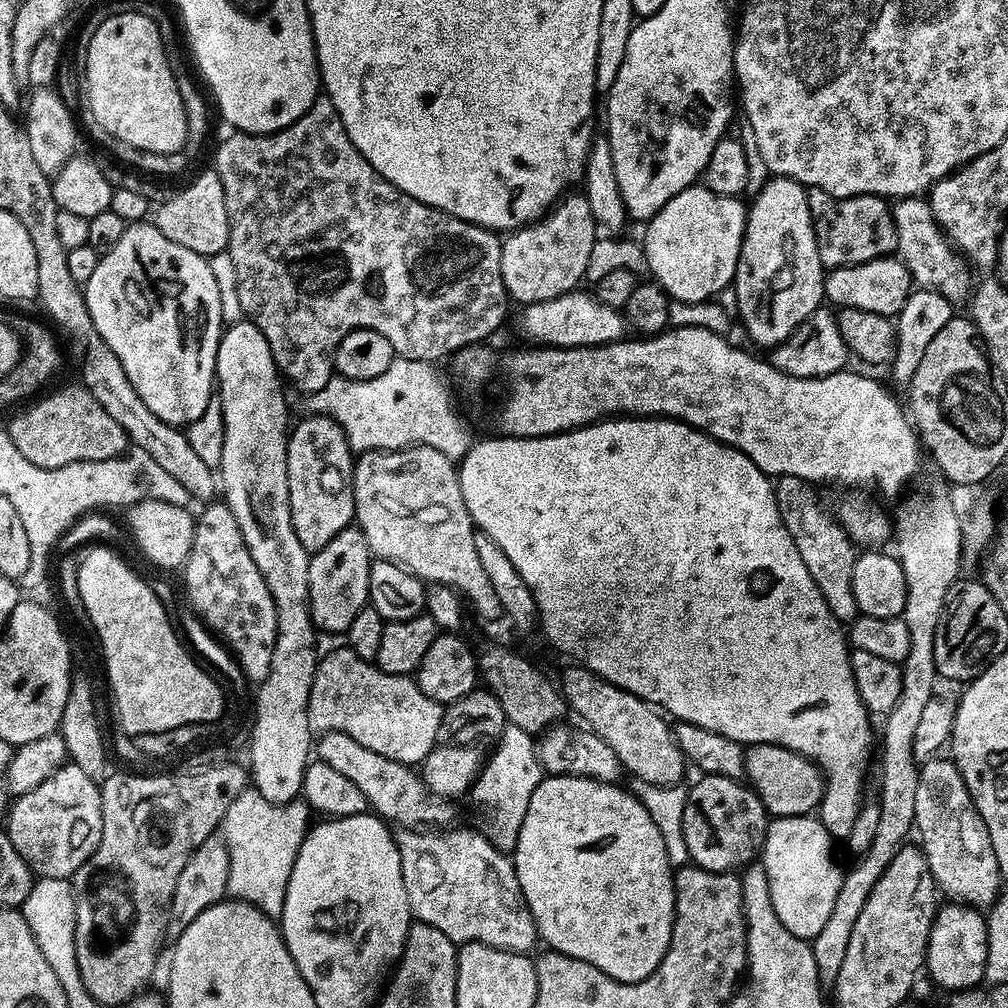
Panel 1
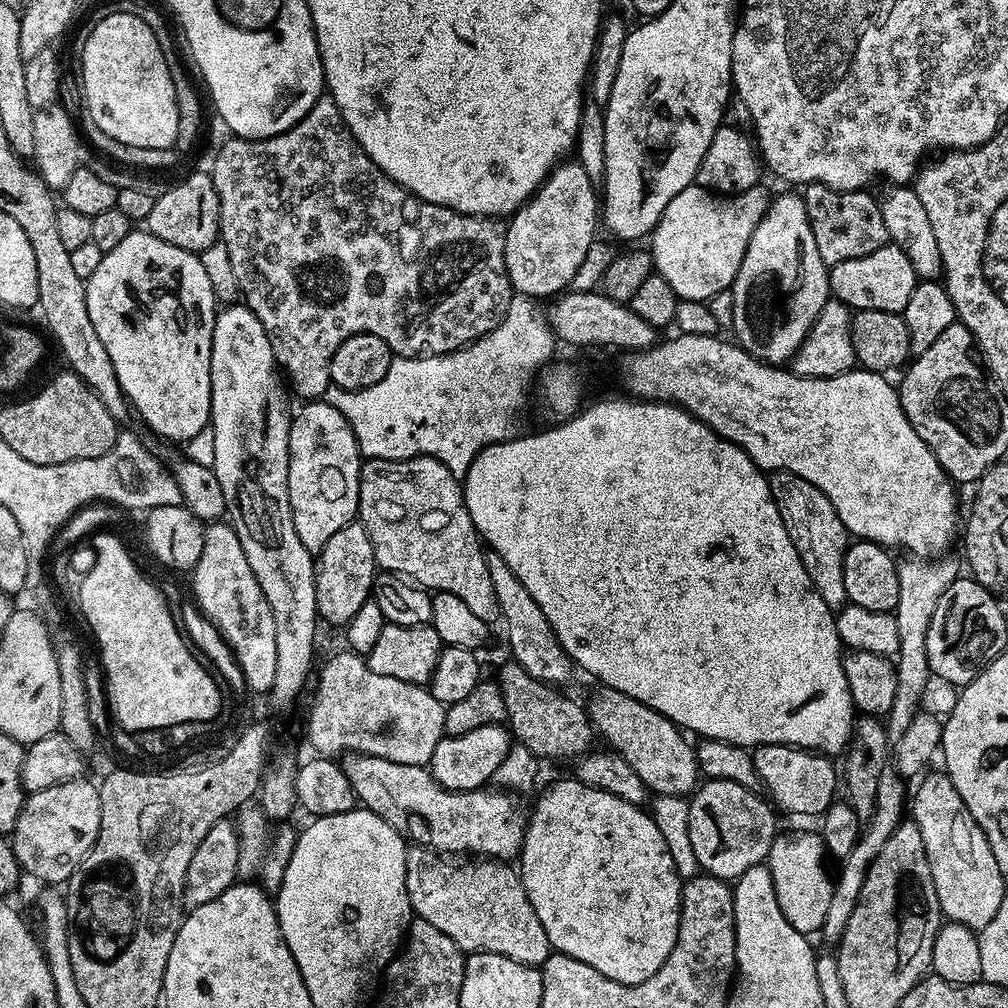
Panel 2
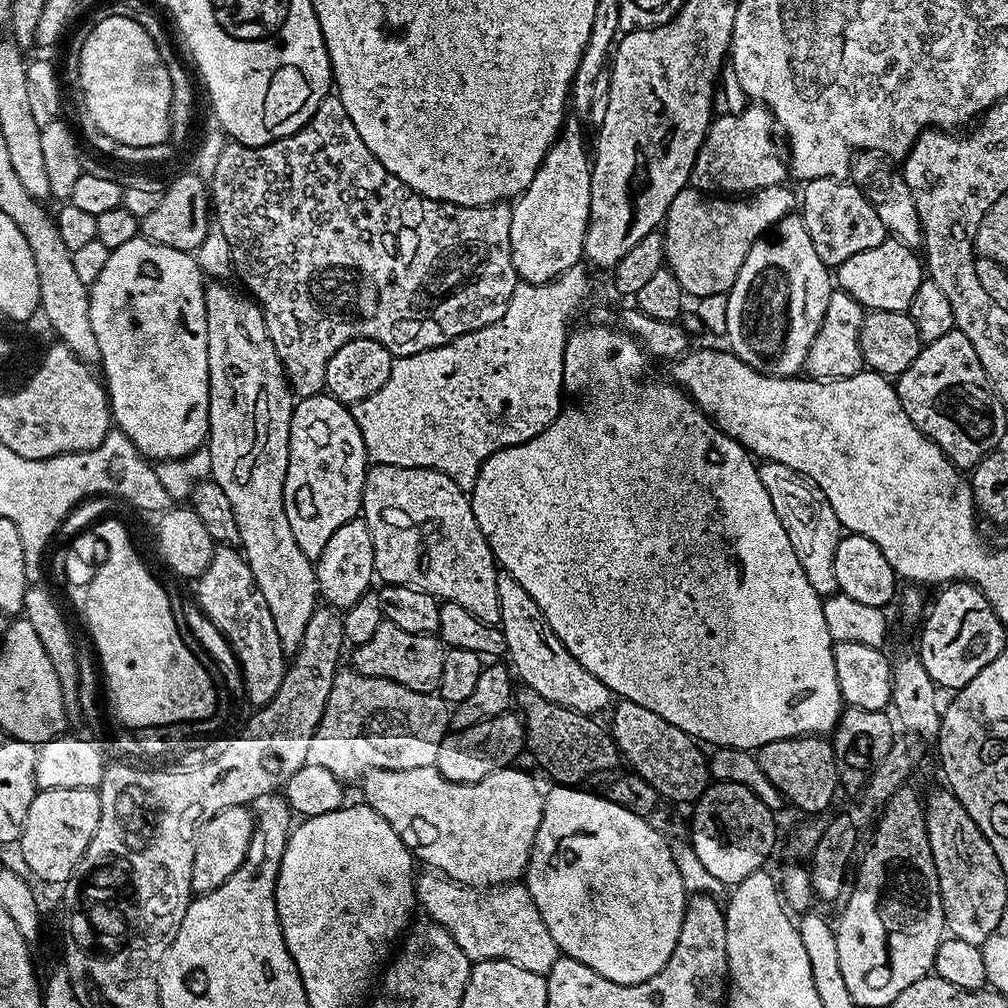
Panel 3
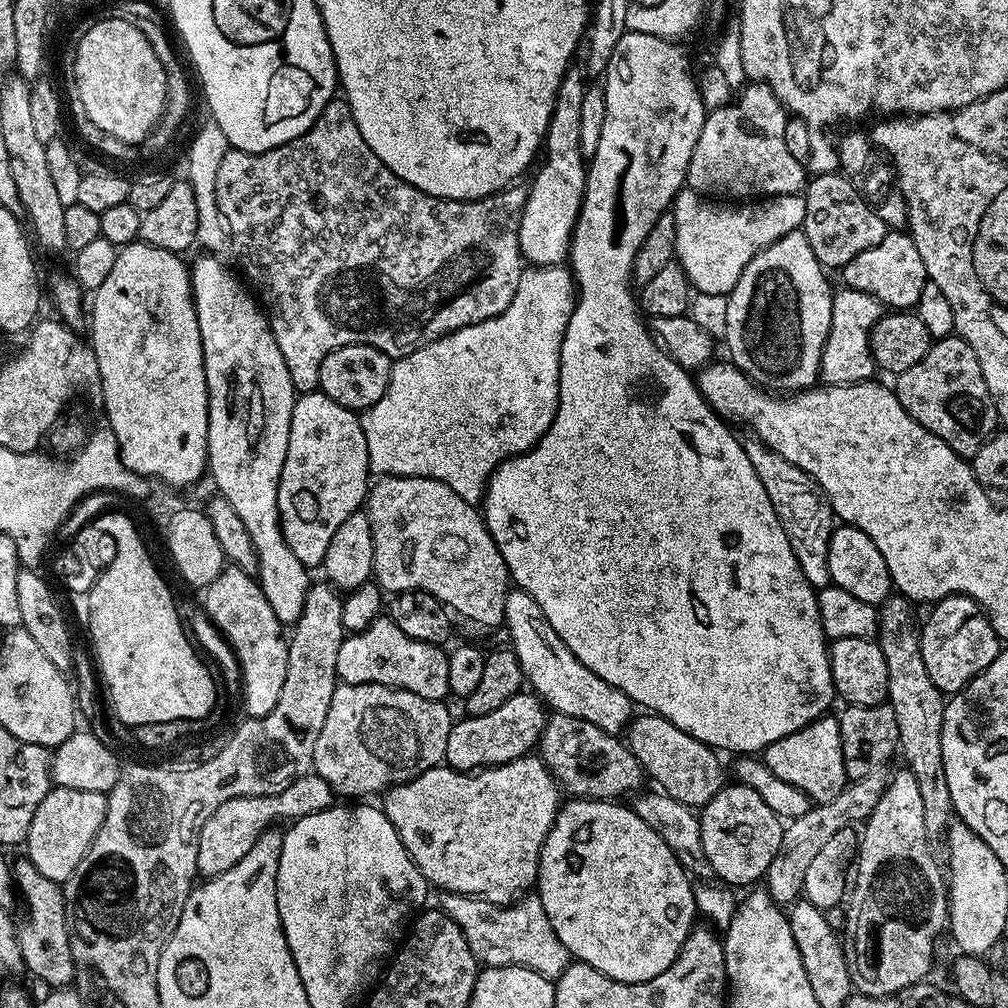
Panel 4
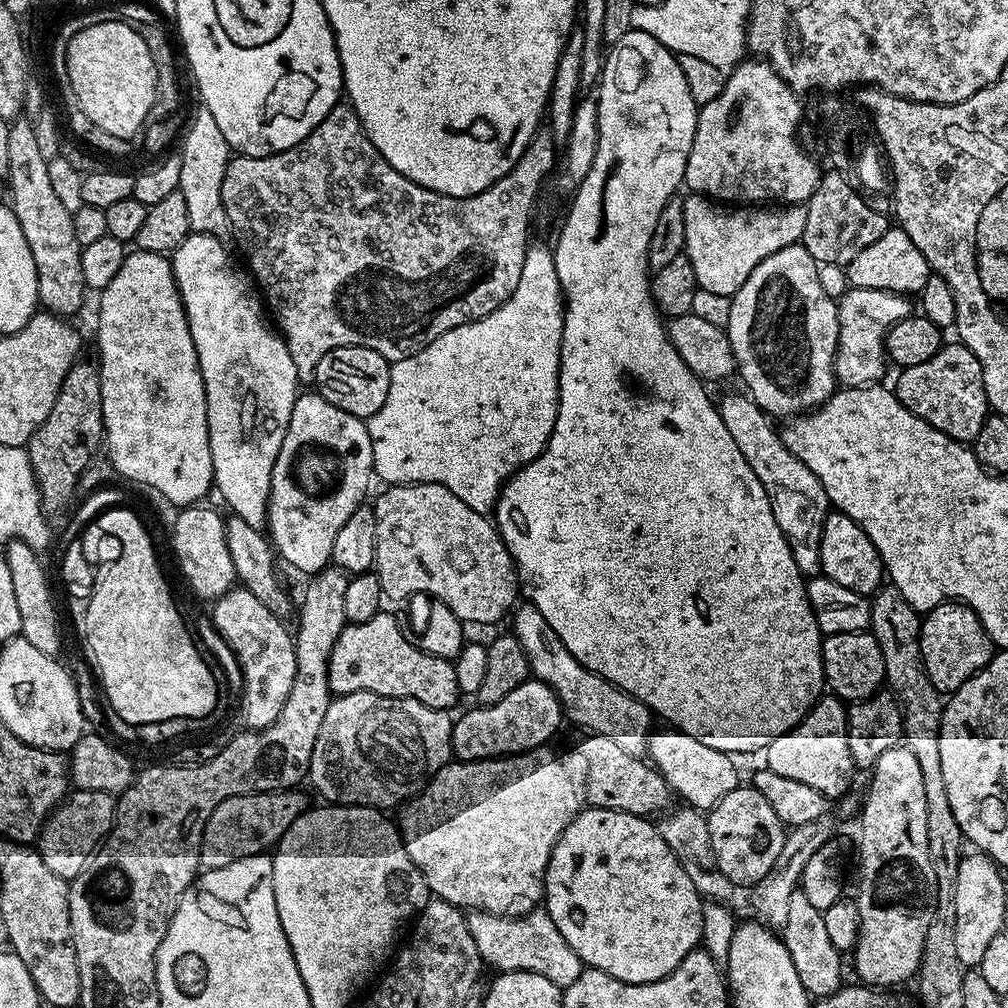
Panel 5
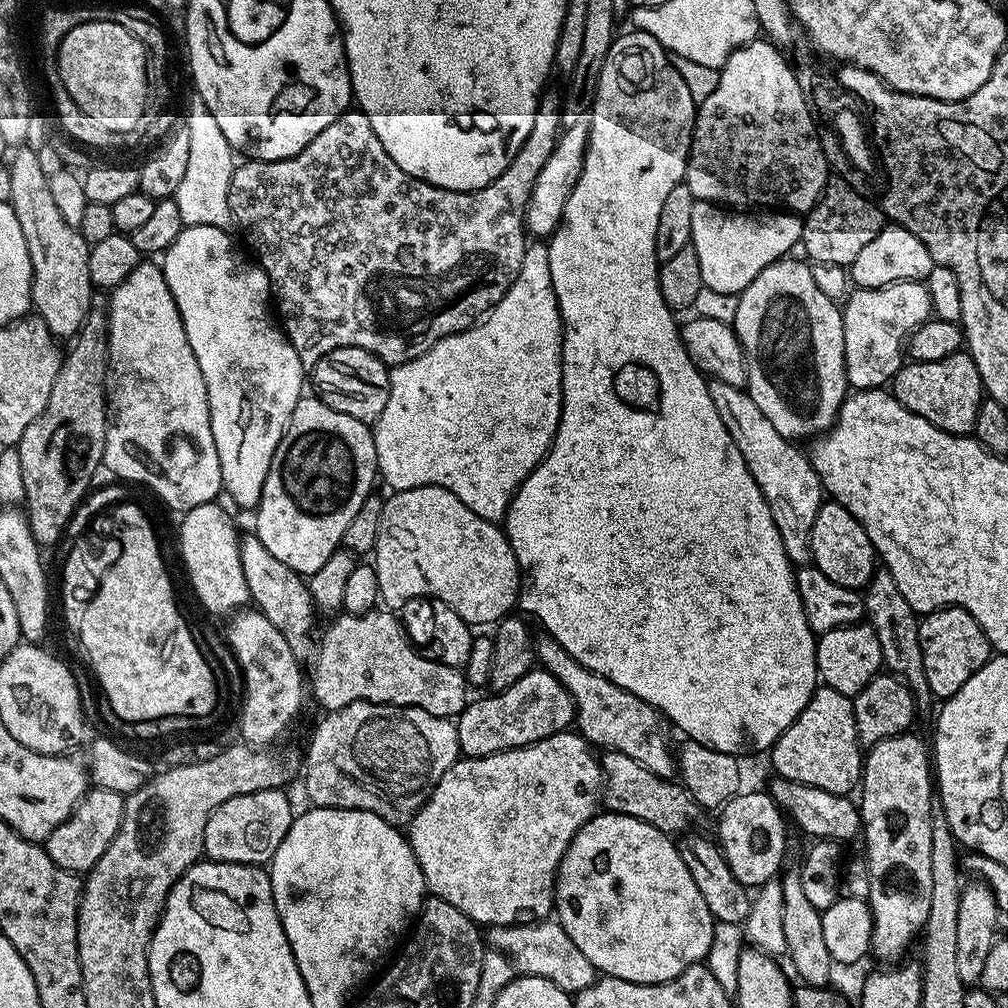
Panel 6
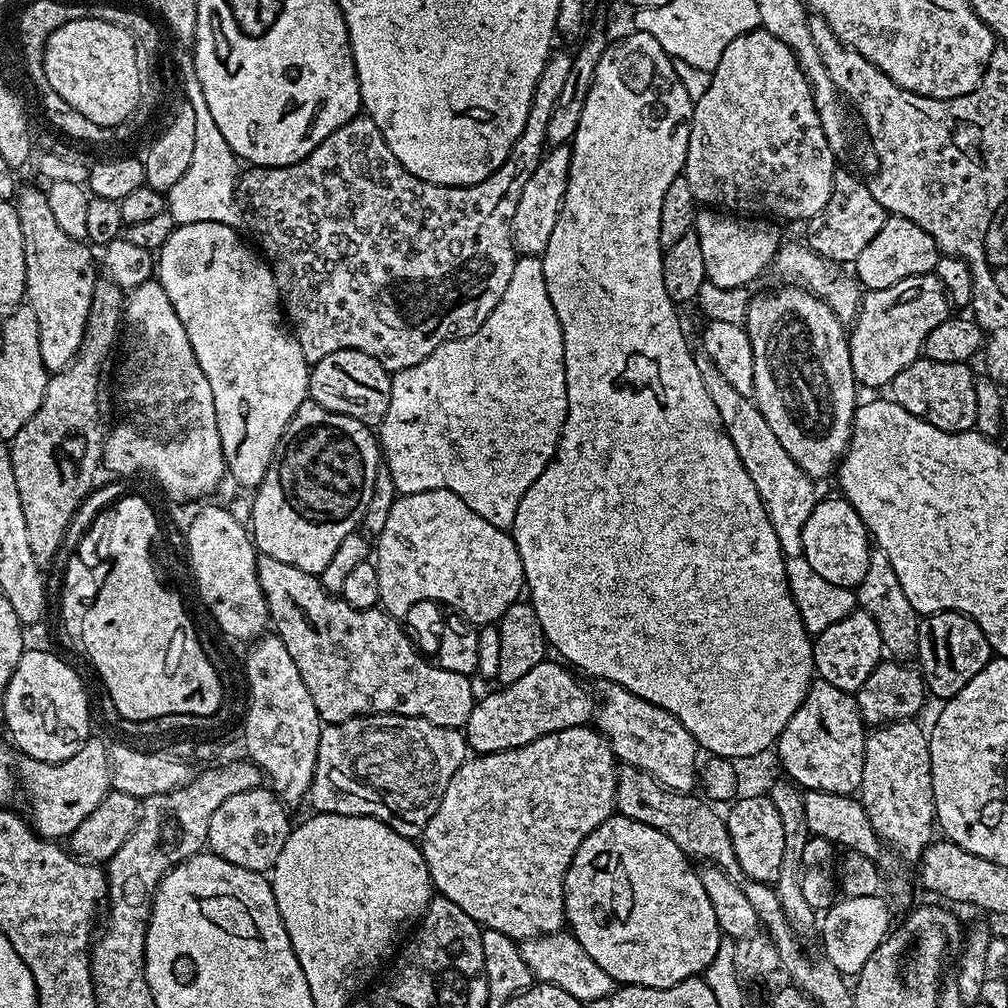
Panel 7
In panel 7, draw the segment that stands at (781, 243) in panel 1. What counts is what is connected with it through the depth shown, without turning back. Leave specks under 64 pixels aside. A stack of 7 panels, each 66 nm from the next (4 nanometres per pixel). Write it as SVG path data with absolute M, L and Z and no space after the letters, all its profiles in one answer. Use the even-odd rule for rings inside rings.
M792 286L796 288L776 288L773 292L764 292L761 296L753 295L748 301L748 312L745 314L742 323L750 338L750 346L754 350L754 390L752 396L755 399L758 410L762 418L766 418L766 423L770 425L770 430L774 430L774 435L778 437L778 442L786 446L786 452L794 462L798 462L800 469L813 481L820 482L823 476L828 476L837 471L838 465L843 457L845 448L848 447L848 438L852 435L852 413L858 406L856 391L858 385L852 367L850 366L850 350L848 349L848 332L845 325L841 324L839 318L834 314L834 310L826 301L820 299L815 292L804 286Z

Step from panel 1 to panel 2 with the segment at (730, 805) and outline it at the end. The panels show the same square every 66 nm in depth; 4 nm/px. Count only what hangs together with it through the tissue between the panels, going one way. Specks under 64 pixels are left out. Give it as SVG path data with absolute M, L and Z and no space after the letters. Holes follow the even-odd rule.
M705 779L691 793L688 805L690 846L694 846L694 858L698 858L701 869L707 875L735 882L739 876L746 874L746 870L750 870L750 866L767 861L768 851L778 835L778 827L777 813L763 795L736 781Z

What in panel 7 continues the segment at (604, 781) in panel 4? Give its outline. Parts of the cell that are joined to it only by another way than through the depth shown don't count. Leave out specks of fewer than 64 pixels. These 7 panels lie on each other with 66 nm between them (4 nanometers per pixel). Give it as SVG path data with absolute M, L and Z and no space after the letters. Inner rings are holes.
M629 764L623 765L616 774L614 808L619 815L634 822L642 822L646 826L654 826L654 830L662 830L662 834L669 836L685 856L697 858L696 856L704 855L703 859L707 863L716 864L727 876L739 877L741 870L738 860L734 858L734 848L730 842L725 817L721 813L719 816L707 799L697 796L670 790L665 784L659 784L650 774Z

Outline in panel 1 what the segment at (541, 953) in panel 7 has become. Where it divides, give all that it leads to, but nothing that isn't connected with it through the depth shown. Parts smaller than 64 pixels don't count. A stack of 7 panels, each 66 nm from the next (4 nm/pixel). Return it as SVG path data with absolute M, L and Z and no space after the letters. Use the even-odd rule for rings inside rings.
M456 827L447 830L400 828L395 833L394 847L400 855L400 882L406 890L409 913L419 923L442 930L442 934L457 946L478 943L507 952L531 953L531 948L538 944L536 923L526 906L522 886L518 886L518 874L511 859L498 851L484 837L483 831L471 832L468 828Z

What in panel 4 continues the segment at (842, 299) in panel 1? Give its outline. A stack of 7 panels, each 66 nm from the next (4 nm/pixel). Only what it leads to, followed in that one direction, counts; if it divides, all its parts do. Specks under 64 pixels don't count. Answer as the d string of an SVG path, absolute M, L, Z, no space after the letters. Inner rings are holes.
M904 230L889 231L878 246L870 246L870 250L862 250L858 258L850 258L842 276L847 287L878 298L881 304L892 310L915 309L922 297L923 287L929 282L922 254L918 254L918 246L914 246L911 235Z

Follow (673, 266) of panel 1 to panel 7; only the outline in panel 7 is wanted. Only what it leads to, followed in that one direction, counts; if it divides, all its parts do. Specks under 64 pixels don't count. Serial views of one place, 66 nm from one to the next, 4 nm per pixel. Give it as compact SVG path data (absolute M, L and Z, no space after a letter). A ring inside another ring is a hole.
M700 210L696 213L694 231L698 238L698 246L702 246L702 259L706 262L707 281L714 286L748 288L751 280L756 280L775 261L777 252L782 247L780 240L779 223L768 218L756 218L751 224L751 219L741 218L736 214L729 214L724 210Z

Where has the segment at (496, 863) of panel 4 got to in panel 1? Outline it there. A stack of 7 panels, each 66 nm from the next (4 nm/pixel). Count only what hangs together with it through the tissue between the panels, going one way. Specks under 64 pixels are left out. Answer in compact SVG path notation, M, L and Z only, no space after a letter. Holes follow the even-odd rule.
M323 733L315 741L314 752L318 759L326 762L326 766L338 770L338 774L345 778L350 778L350 782L354 782L354 786L362 790L369 809L379 816L381 821L391 822L400 828L415 829L421 826L448 826L455 821L452 820L456 816L455 803L433 796L409 765L400 764L382 754L374 754L374 750L366 750L366 746L362 746L362 742L354 742L350 734Z

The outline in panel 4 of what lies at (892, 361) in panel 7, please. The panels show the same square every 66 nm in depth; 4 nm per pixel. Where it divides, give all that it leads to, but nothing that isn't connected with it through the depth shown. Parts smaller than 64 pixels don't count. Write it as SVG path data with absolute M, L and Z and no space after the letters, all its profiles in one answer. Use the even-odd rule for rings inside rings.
M847 286L841 289L832 297L830 334L822 350L819 379L824 384L860 384L877 375L878 369L870 350L870 334L881 316L885 315L886 308L878 298L862 294L862 290Z

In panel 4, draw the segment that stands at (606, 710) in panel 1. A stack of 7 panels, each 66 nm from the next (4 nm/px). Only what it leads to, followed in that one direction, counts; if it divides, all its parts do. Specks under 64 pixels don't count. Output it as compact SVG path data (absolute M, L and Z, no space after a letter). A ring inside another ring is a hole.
M655 714L640 715L626 729L626 743L634 758L638 758L640 767L656 783L653 785L659 791L670 798L678 798L678 802L693 810L703 808L726 784L724 768L716 757L719 756L717 749L710 748L698 738L678 730L678 726L674 726L666 718Z

